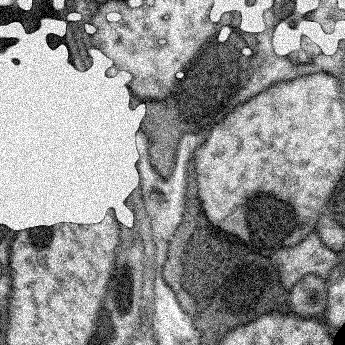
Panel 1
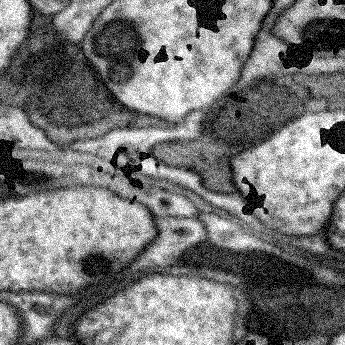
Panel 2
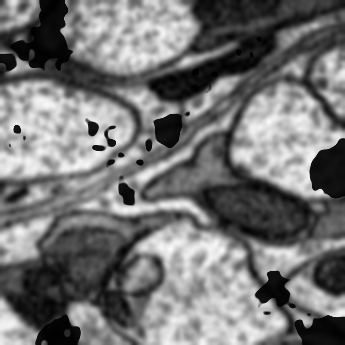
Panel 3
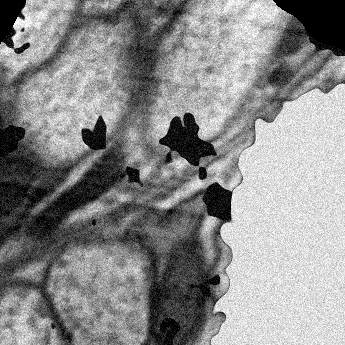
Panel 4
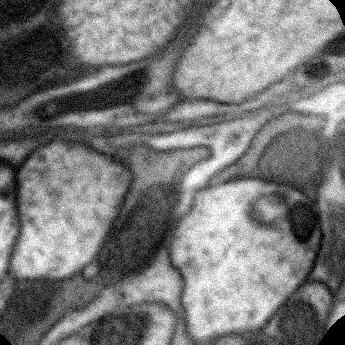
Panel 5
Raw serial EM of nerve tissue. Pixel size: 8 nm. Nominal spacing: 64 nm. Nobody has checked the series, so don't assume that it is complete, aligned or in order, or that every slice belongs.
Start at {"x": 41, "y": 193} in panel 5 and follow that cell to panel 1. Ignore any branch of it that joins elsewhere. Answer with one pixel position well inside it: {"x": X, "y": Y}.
{"x": 144, "y": 43}

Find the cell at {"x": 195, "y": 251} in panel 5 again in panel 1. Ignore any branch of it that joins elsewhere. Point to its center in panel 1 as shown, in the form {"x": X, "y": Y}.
{"x": 267, "y": 170}

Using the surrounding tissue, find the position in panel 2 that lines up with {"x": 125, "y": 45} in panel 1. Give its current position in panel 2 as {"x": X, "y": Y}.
{"x": 289, "y": 199}

